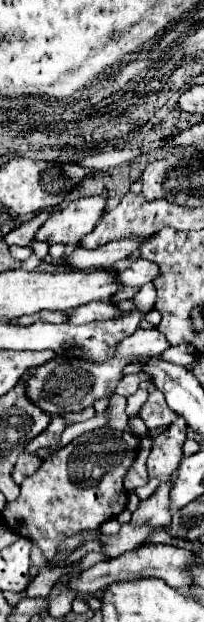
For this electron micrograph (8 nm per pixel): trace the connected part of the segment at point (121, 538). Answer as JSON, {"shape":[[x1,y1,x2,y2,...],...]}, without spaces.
{"shape":[[165,481,165,485,159,485,159,489,145,501,139,503,139,509,133,513,131,523,121,525,119,535,101,535,101,543,105,545,105,555,107,557,119,557,125,551,137,549,149,535,153,527,163,527,171,523,171,513,169,513,169,491,171,491,171,481]]}

